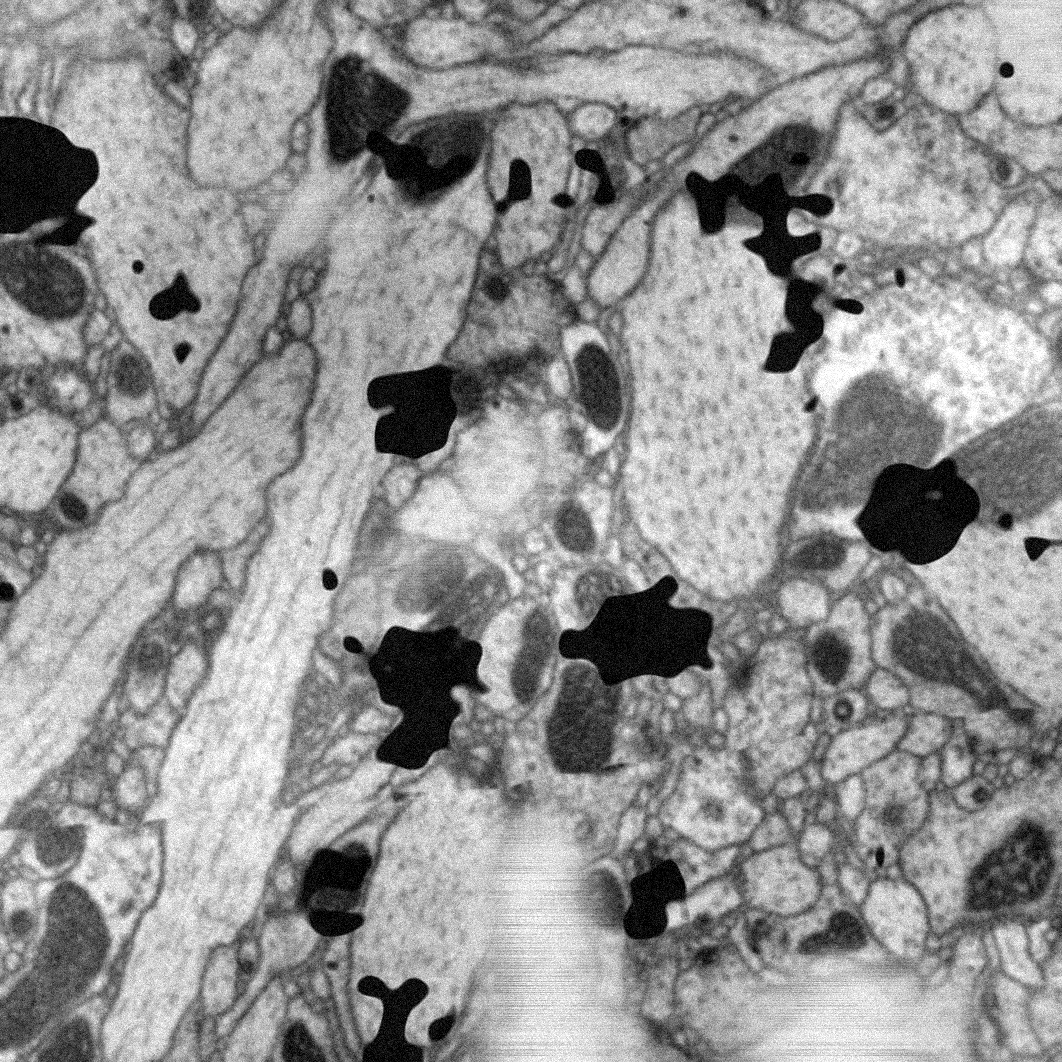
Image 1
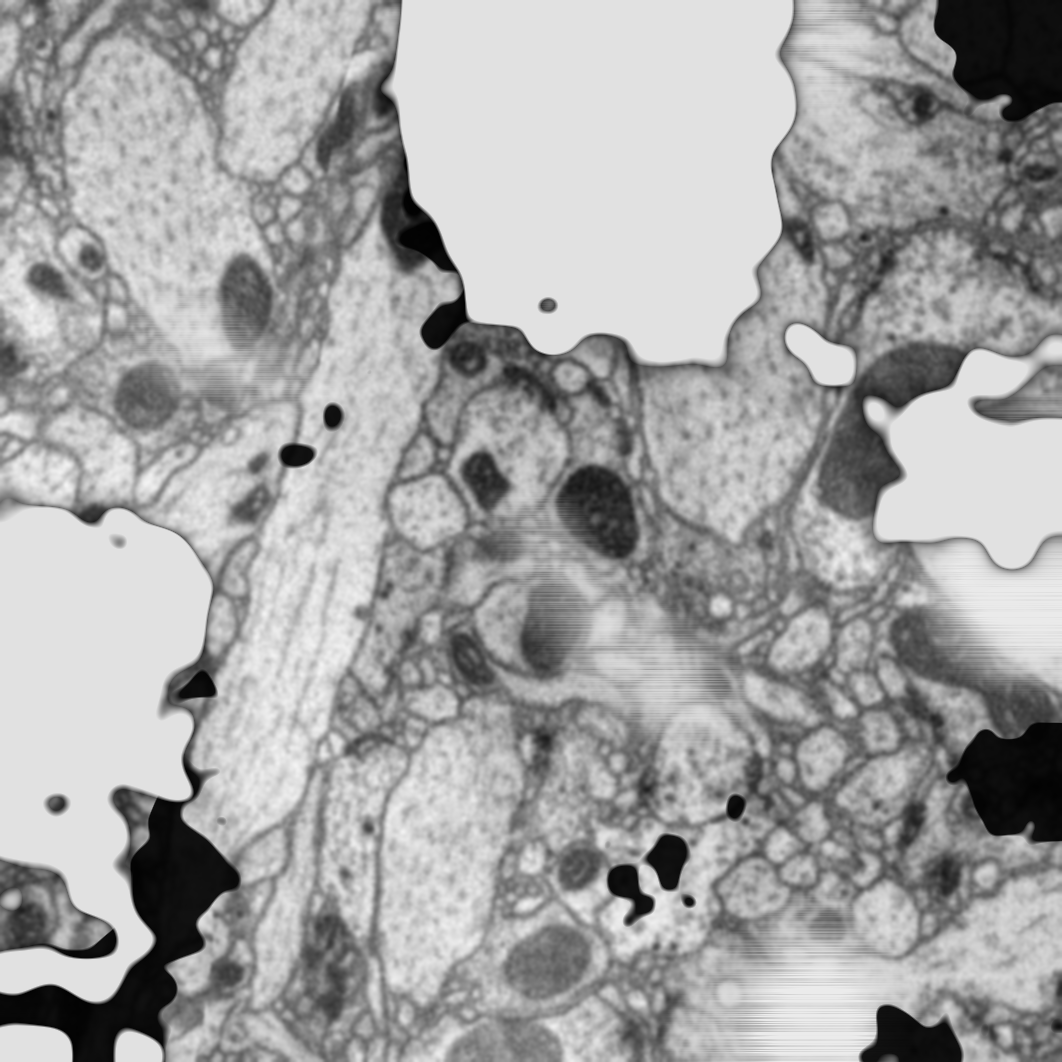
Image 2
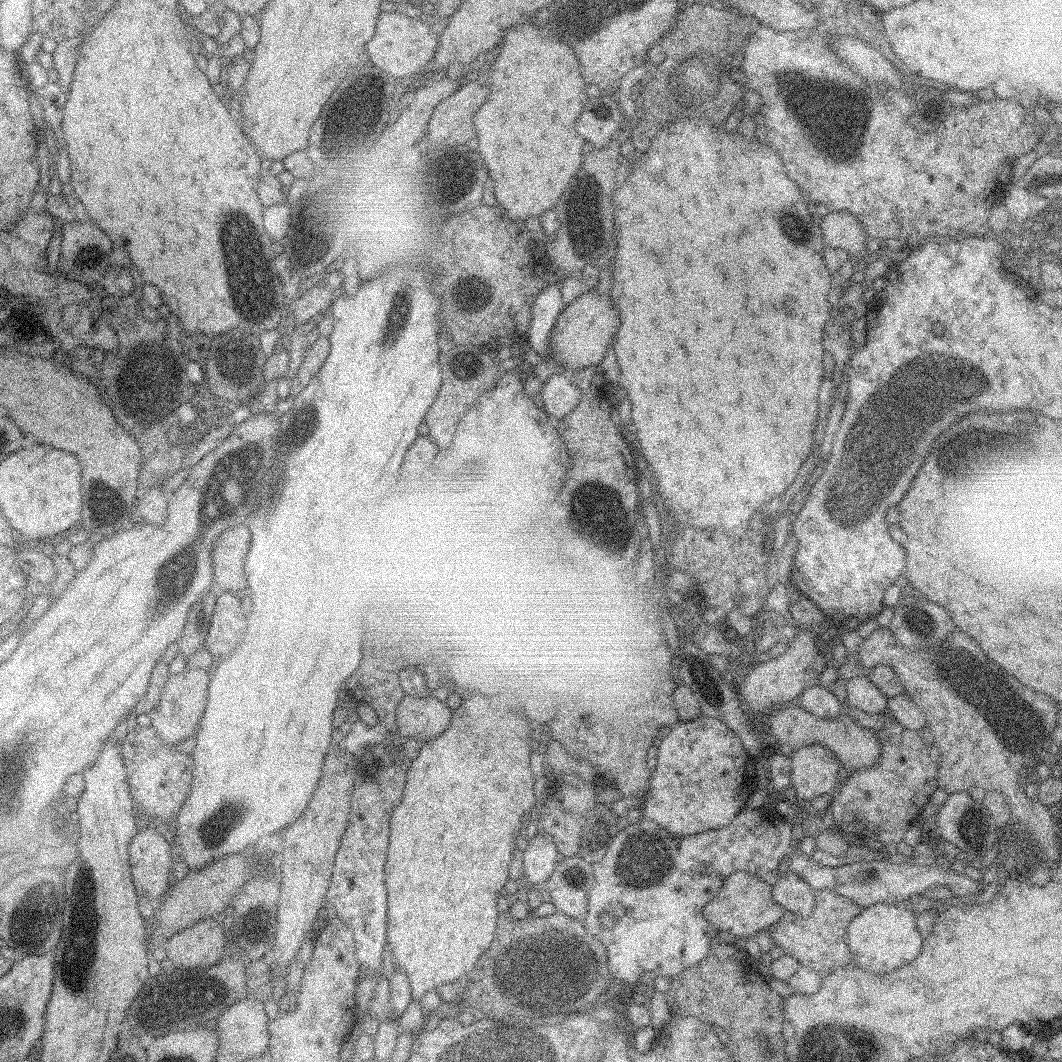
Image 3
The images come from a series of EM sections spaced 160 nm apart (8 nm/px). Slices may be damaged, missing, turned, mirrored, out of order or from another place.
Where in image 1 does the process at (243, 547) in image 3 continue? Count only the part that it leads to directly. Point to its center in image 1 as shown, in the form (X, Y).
(235, 561)

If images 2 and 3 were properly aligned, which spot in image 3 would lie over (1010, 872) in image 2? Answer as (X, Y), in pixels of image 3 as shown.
(1008, 884)

